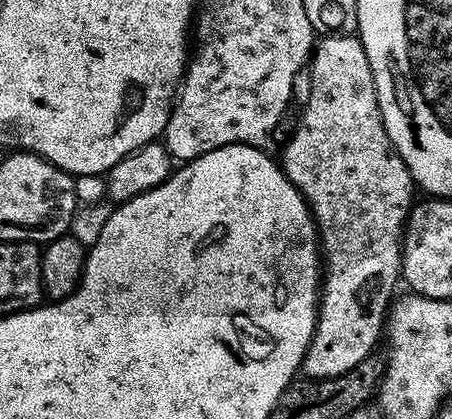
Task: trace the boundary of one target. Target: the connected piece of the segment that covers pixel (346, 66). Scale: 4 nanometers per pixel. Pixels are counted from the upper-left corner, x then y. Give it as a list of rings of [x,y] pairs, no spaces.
[[[353,33],[324,36],[312,52],[312,67],[309,100],[305,103],[301,124],[294,129],[285,147],[285,156],[280,156],[279,162],[285,176],[305,198],[309,214],[317,225],[323,274],[317,324],[301,362],[301,371],[307,379],[326,379],[355,369],[355,365],[374,354],[373,346],[382,342],[383,326],[395,295],[393,286],[402,278],[401,249],[405,220],[415,203],[415,184],[407,165],[387,137],[377,100],[377,86],[360,38]]]

